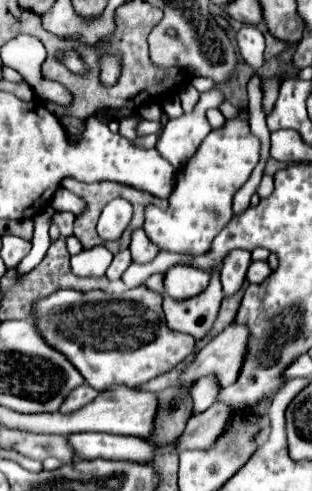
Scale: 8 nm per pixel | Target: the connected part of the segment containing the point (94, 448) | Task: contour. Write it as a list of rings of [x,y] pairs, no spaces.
[[[71,434],[71,444],[79,452],[81,460],[105,458],[105,460],[135,460],[149,462],[155,456],[155,446],[135,436],[111,436],[111,434]]]

